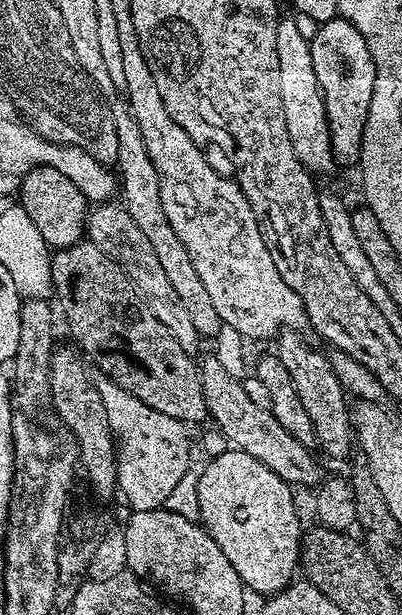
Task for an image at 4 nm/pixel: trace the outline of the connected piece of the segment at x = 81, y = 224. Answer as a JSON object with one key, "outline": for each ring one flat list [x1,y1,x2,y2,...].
{"outline":[[41,165,28,171,28,175,24,175,16,197,51,250,68,248,86,237,88,216,86,197,80,191,80,187,76,187,76,183,72,183,72,179,68,179,61,171,56,171,56,167]]}

